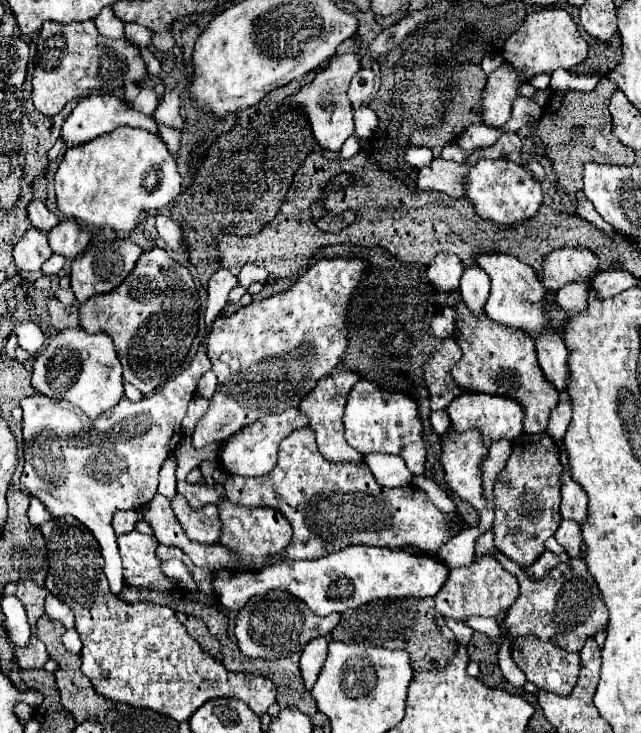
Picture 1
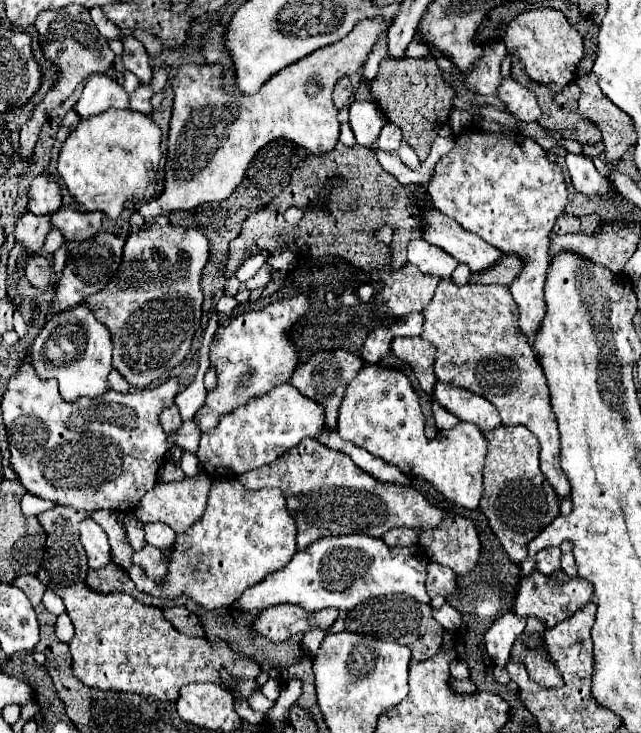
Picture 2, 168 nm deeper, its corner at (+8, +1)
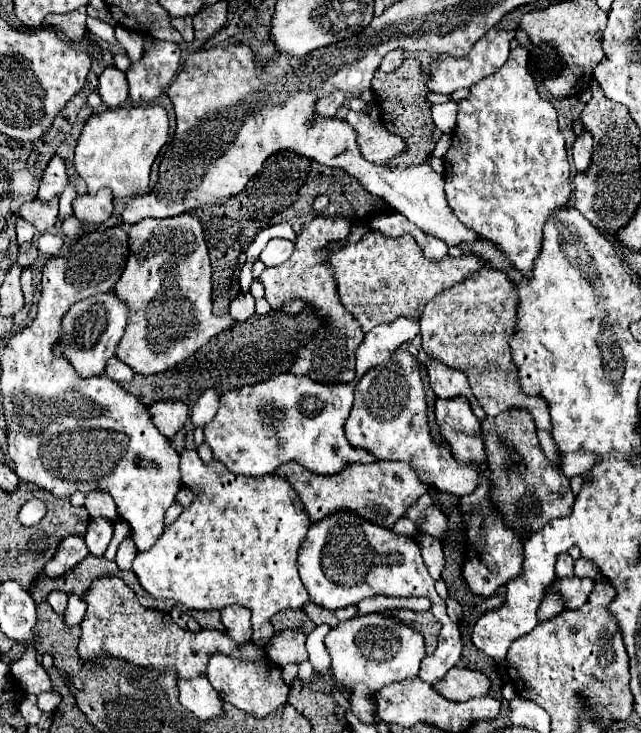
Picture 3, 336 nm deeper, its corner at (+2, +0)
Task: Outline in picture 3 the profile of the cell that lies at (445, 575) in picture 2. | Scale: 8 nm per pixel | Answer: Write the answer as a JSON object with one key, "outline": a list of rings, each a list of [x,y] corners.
{"outline":[[[416,535],[416,541],[422,549],[422,559],[432,575],[434,581],[440,579],[440,573],[444,569],[444,551],[442,551],[442,543],[438,539],[428,539],[428,535]]]}

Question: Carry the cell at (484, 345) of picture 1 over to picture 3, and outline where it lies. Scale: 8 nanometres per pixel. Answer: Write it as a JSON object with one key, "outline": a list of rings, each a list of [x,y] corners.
{"outline":[[[482,271],[480,275],[472,275],[468,277],[468,281],[442,291],[426,305],[420,317],[422,347],[428,355],[442,361],[444,365],[466,373],[476,399],[490,417],[496,417],[510,409],[530,411],[536,423],[544,455],[548,457],[548,461],[560,467],[562,453],[552,441],[550,433],[552,425],[550,425],[550,411],[546,399],[526,395],[520,389],[518,367],[512,361],[512,347],[510,347],[510,339],[516,333],[516,321],[518,321],[518,301],[516,301],[514,283],[502,271]]]}

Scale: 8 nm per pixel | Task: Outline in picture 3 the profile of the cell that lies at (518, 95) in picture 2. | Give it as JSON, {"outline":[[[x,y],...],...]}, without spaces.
{"outline":[[[516,47],[494,75],[488,75],[472,87],[470,97],[458,103],[458,123],[452,133],[452,145],[444,155],[446,199],[454,215],[468,229],[504,251],[510,265],[526,279],[532,277],[534,261],[542,249],[544,223],[554,217],[560,207],[568,205],[574,191],[564,137],[556,121],[556,109],[550,101],[542,101],[538,97],[527,63],[528,53],[522,47]]]}

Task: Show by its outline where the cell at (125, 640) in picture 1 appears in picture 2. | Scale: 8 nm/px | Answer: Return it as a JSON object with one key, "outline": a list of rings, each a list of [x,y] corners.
{"outline":[[[56,506],[38,516],[40,524],[48,534],[46,552],[44,552],[38,578],[64,600],[66,612],[70,614],[72,624],[76,628],[76,634],[70,640],[70,652],[72,652],[72,670],[78,680],[82,680],[86,686],[100,688],[100,690],[136,692],[146,698],[176,700],[178,690],[190,682],[222,684],[222,678],[218,674],[220,668],[228,668],[234,678],[256,678],[260,674],[258,662],[254,662],[252,658],[242,658],[242,654],[234,654],[234,650],[230,650],[226,642],[208,642],[206,638],[184,636],[164,618],[162,610],[156,606],[144,606],[132,596],[122,592],[112,592],[112,594],[90,592],[84,584],[88,560],[78,538],[78,524],[89,516],[85,511],[70,510],[70,506]]]}

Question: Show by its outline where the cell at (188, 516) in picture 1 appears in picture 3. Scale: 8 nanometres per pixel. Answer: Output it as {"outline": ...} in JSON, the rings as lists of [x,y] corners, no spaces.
{"outline":[[[182,485],[180,487],[180,491],[178,491],[178,495],[176,495],[176,503],[182,507],[182,509],[186,509],[192,501],[194,501],[194,491],[190,489],[190,487],[186,487],[186,485]]]}

